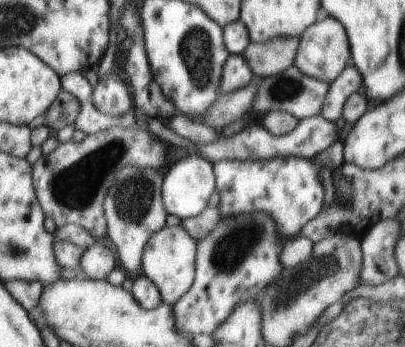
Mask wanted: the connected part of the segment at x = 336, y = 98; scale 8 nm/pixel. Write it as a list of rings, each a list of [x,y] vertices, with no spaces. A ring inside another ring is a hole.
[[[354,65],[347,66],[333,82],[325,94],[325,102],[321,108],[321,117],[329,122],[337,121],[342,116],[343,106],[351,94],[362,88],[363,78]]]

